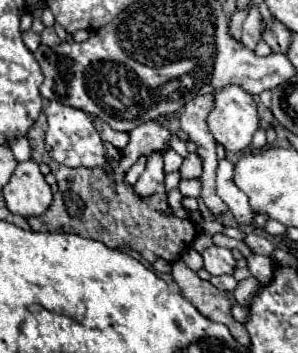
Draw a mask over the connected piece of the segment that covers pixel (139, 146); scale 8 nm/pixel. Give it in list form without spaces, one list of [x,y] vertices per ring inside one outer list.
[[[147,121],[139,127],[135,127],[129,133],[129,145],[123,149],[121,163],[115,171],[115,179],[121,181],[123,173],[141,157],[141,155],[151,155],[155,151],[167,149],[171,143],[171,131],[161,127],[157,121]]]

